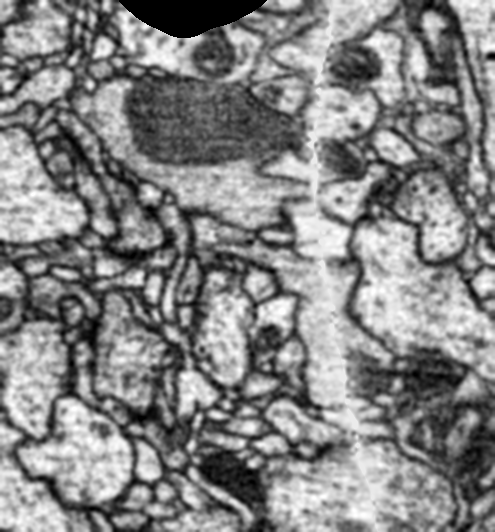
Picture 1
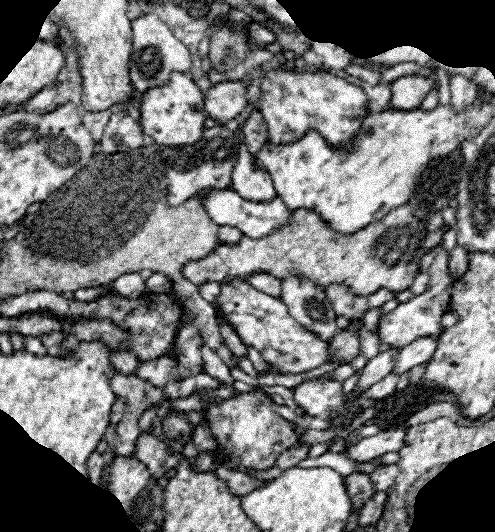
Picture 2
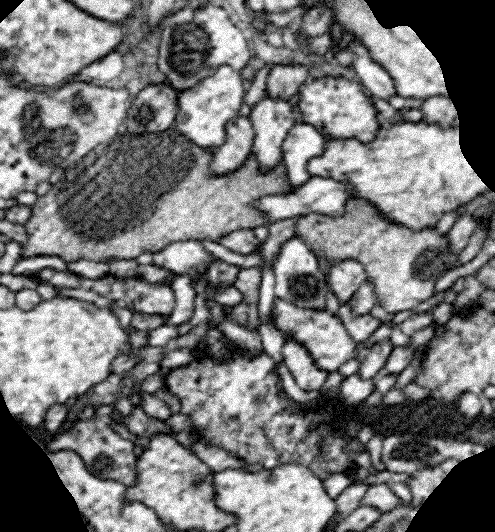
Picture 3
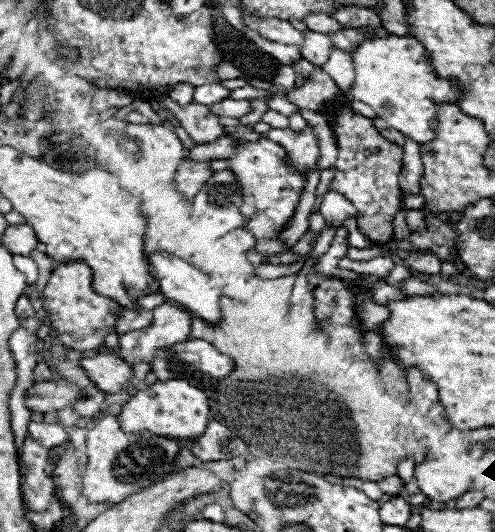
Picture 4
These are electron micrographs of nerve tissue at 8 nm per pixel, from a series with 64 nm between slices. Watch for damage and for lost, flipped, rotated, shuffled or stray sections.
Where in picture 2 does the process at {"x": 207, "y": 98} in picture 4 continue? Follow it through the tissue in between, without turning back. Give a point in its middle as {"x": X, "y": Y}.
{"x": 421, "y": 350}

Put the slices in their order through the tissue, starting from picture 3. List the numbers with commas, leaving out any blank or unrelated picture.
3, 4, 1, 2

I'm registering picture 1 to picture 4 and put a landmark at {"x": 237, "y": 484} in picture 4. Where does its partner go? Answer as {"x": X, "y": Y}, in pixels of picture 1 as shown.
{"x": 259, "y": 55}

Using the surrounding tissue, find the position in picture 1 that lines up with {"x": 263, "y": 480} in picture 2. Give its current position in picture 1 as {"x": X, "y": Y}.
{"x": 85, "y": 401}

